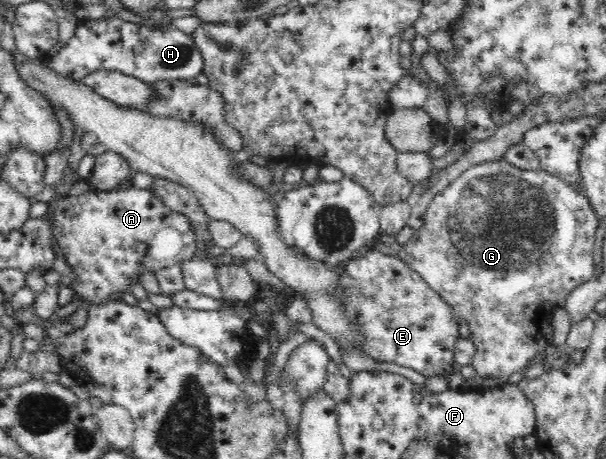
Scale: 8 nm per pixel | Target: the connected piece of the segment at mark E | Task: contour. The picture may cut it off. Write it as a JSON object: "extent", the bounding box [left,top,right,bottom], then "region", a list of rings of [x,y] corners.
{"extent":[332,247,460,378],"region":[[[374,247],[363,249],[362,253],[342,266],[332,289],[332,297],[335,302],[339,302],[340,309],[343,309],[345,320],[351,322],[353,334],[359,336],[357,344],[363,356],[369,355],[379,362],[390,361],[411,368],[426,378],[451,375],[456,371],[454,347],[460,334],[459,323],[453,318],[451,307],[397,256],[386,255]]]}

